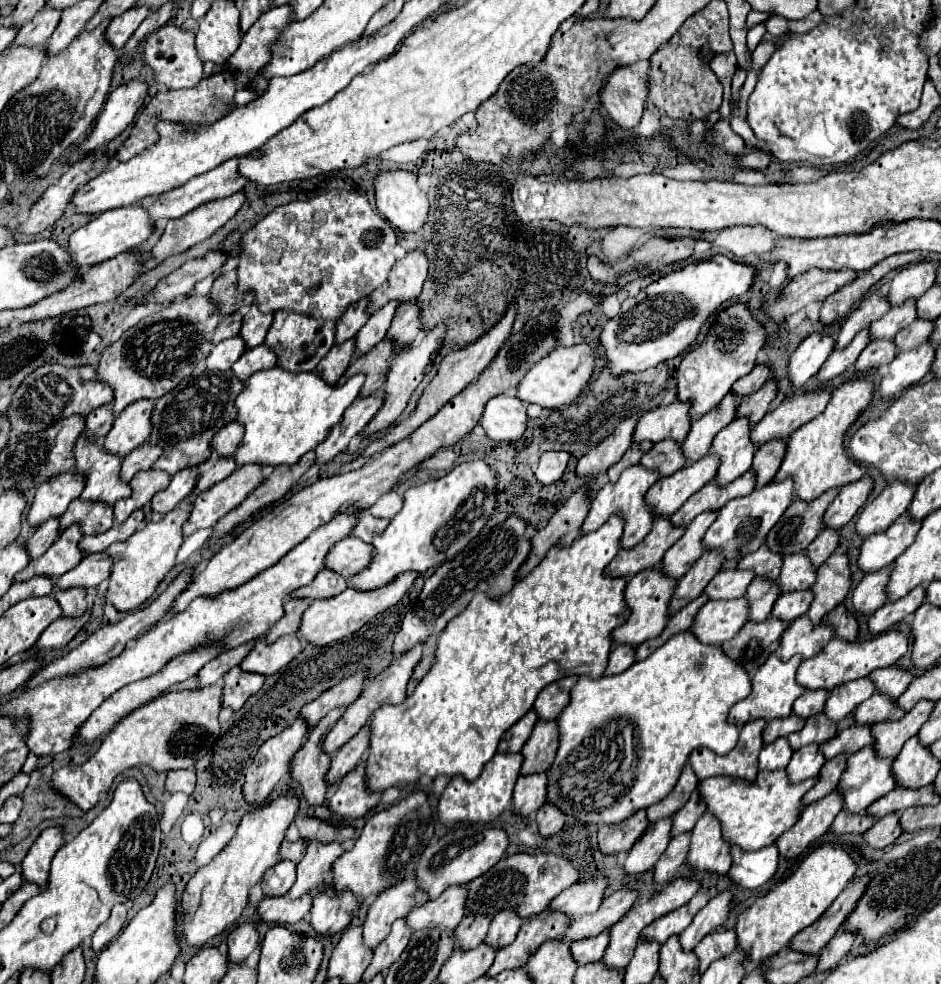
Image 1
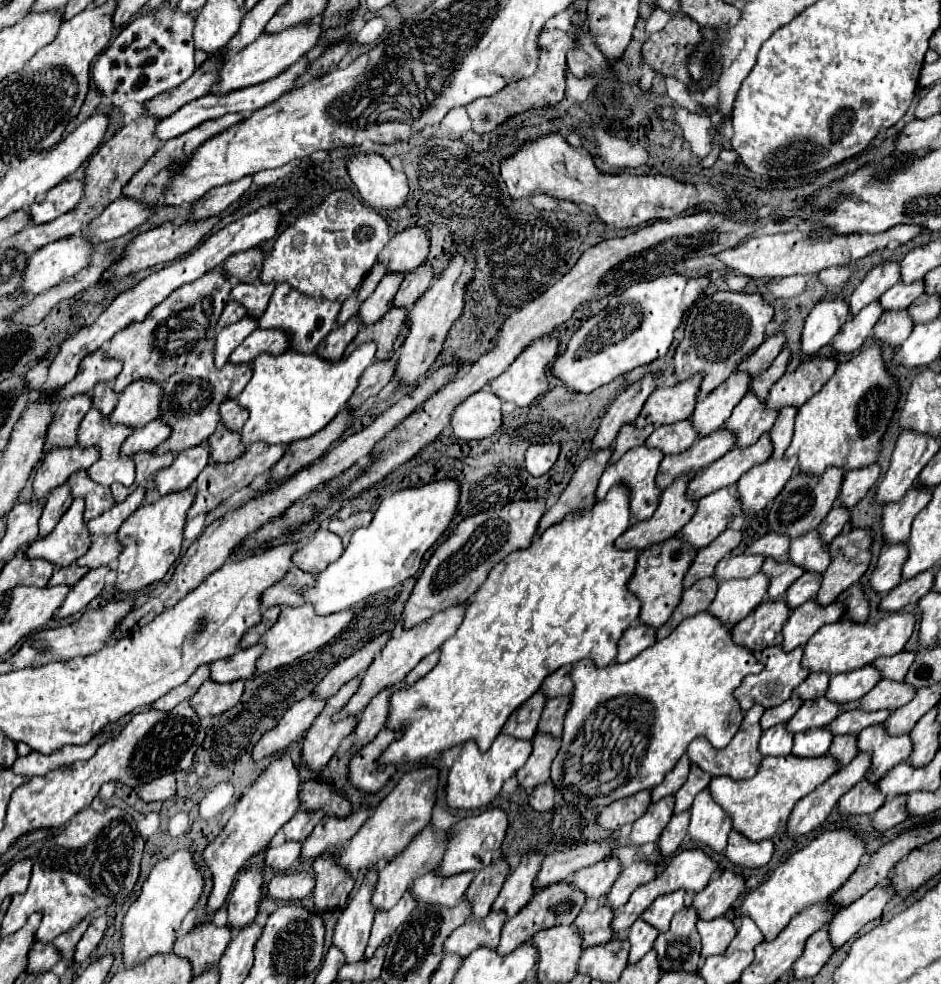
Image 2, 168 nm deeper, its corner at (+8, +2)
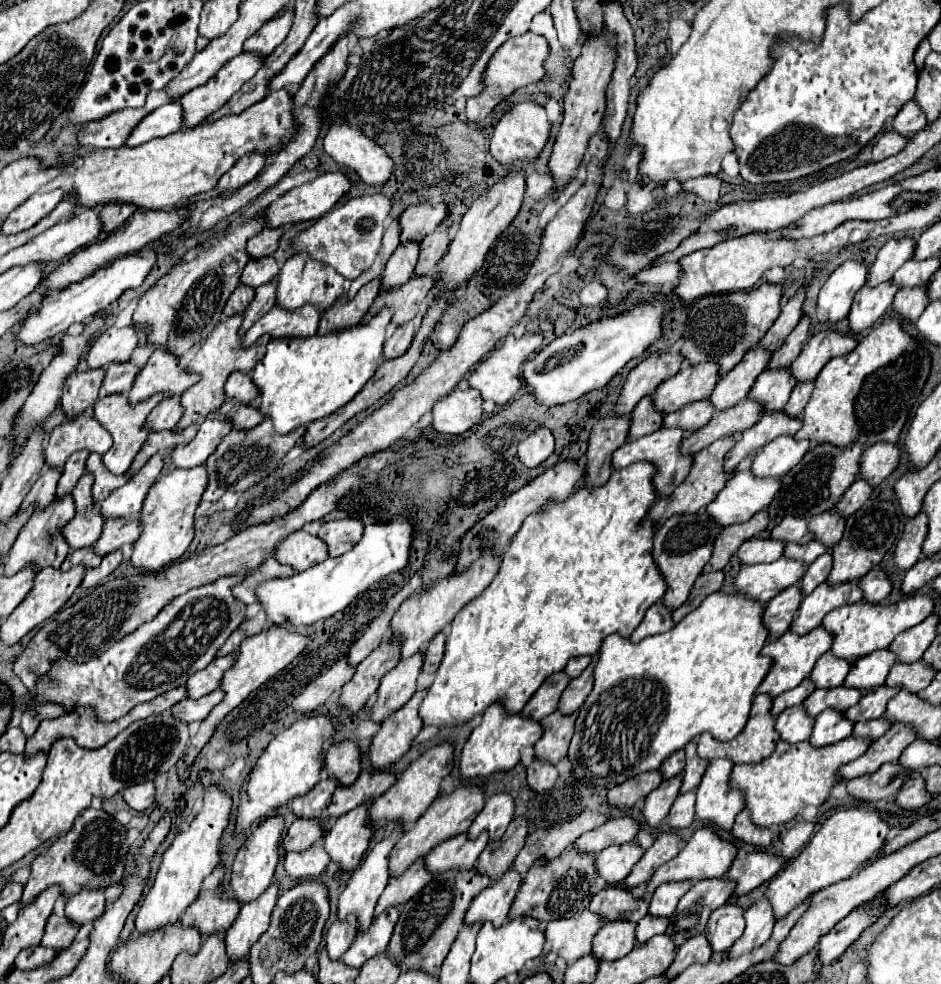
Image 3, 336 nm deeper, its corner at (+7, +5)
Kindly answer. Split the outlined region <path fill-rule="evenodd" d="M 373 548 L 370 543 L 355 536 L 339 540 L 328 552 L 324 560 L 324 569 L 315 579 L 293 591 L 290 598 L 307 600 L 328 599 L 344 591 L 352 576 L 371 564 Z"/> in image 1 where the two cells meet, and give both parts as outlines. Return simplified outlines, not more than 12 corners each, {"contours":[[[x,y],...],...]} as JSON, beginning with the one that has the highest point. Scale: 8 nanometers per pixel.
{"contours":[[[355,536],[339,540],[324,568],[347,580],[371,564],[373,548]],[[324,568],[290,598],[328,599],[343,592],[349,580]]]}

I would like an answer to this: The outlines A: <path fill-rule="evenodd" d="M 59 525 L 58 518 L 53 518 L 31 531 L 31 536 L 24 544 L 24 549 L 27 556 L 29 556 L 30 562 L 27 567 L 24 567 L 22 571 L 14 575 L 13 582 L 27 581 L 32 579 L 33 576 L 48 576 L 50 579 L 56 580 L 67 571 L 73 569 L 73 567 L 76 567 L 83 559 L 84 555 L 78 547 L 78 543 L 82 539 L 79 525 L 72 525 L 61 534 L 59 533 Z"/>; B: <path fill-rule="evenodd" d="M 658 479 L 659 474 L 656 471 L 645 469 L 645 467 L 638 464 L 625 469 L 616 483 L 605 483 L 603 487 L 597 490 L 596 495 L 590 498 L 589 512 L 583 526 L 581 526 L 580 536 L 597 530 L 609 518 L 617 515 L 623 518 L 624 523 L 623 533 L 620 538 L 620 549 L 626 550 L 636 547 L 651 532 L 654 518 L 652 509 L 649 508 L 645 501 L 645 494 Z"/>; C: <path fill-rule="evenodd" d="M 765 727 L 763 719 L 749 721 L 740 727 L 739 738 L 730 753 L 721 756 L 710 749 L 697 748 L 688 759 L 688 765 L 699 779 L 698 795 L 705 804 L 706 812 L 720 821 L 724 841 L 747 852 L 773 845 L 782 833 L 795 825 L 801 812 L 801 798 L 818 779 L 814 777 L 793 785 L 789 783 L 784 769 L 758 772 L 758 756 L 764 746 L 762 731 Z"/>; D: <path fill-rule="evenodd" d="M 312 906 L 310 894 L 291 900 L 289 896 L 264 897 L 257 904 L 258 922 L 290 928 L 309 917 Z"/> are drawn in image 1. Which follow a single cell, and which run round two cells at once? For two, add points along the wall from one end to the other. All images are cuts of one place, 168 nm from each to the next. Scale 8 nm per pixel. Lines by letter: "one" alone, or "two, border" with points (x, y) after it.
A: two, border (60, 534), (44, 552), (37, 558), (30, 560)
B: one
C: two, border (758, 772), (752, 781), (727, 775), (709, 776), (699, 781)
D: one

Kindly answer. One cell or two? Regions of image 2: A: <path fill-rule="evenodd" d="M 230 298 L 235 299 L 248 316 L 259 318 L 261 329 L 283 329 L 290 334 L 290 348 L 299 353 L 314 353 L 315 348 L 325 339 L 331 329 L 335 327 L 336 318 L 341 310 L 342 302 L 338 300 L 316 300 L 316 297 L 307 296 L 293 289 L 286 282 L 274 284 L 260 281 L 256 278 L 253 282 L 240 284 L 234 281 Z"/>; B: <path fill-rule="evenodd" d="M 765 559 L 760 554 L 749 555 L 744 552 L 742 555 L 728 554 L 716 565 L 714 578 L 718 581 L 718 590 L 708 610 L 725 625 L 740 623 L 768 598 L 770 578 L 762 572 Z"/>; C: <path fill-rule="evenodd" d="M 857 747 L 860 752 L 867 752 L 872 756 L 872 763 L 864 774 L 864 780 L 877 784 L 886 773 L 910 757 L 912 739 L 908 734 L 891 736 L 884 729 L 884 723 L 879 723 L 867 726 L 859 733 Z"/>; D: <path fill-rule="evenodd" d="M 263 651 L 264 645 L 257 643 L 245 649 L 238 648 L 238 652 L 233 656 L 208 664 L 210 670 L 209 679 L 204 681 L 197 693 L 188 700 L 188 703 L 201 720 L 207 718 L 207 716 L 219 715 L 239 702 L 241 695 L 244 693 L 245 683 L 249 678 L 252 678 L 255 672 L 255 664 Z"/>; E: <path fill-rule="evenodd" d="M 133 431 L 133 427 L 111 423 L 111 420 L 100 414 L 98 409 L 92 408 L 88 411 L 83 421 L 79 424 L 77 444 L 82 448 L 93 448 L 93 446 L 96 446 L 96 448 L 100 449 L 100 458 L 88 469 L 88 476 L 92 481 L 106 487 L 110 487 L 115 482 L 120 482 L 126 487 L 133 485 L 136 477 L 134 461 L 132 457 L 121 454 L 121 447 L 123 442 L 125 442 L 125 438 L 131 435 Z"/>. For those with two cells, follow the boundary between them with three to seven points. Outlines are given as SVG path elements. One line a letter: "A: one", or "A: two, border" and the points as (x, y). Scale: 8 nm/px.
A: two, border (276, 284), (268, 301), (260, 318)
B: two, border (761, 572), (759, 571), (744, 578), (734, 578), (718, 582)
C: one
D: two, border (209, 679), (216, 682), (233, 682), (240, 679), (245, 681)
E: one

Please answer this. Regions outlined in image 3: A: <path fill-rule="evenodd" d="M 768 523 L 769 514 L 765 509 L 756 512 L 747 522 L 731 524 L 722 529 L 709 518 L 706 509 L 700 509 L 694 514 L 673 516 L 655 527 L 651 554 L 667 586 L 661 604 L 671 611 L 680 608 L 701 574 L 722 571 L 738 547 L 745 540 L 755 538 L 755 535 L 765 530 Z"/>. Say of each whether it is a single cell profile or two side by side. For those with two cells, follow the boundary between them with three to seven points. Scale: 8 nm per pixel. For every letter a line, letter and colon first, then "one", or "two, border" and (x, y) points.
A: two, border (723, 529), (712, 542), (711, 556), (701, 568), (701, 573)

